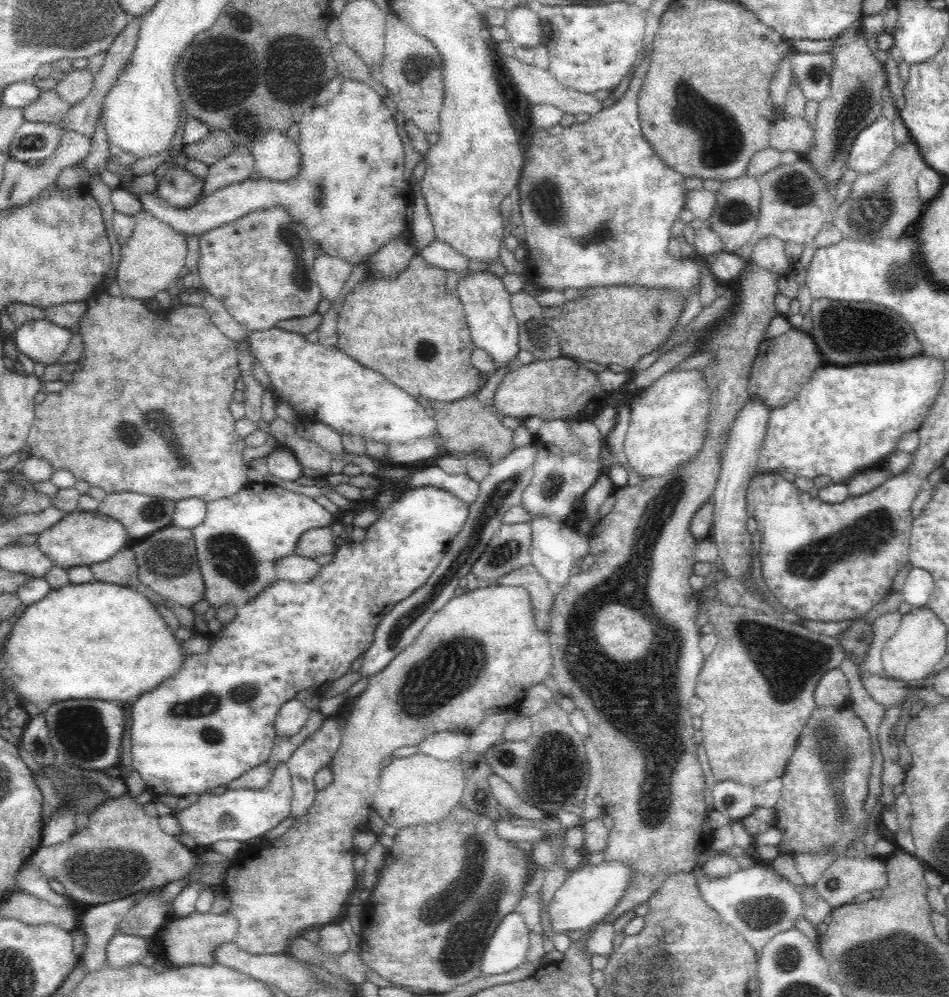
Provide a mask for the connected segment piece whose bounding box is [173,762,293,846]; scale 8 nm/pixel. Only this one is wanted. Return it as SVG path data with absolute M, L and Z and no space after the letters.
M286 762L277 764L272 778L261 789L227 789L223 794L202 793L198 802L173 813L179 820L181 832L190 834L200 846L217 840L237 840L247 843L250 838L258 838L272 830L283 818L290 815L293 788Z

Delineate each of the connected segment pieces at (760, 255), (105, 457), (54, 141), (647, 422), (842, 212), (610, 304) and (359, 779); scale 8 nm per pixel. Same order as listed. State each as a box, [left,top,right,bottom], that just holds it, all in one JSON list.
[[749,236,790,272],[27,291,249,504],[9,121,65,162],[624,369,708,478],[830,135,928,243],[544,284,686,369],[221,584,552,955]]

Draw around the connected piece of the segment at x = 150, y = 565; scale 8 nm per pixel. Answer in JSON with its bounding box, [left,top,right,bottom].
[130,524,206,608]

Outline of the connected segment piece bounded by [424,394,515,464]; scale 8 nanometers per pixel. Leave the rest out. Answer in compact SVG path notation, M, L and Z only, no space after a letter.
M476 394L466 395L464 398L450 403L426 400L424 404L435 410L433 417L436 419L438 434L446 443L445 451L450 451L452 454L474 452L478 457L484 455L493 464L496 464L511 454L515 448L514 432L504 426L495 410L482 406Z

